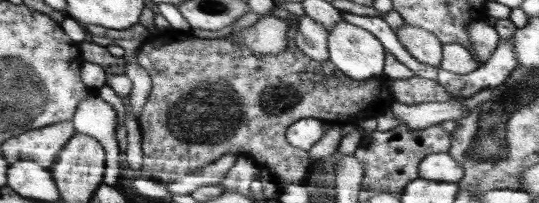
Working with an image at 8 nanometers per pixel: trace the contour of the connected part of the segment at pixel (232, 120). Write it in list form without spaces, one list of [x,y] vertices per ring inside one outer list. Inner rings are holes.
[[[294,17],[292,24],[287,30],[287,47],[282,54],[258,54],[251,52],[246,45],[236,43],[230,37],[223,37],[218,39],[204,39],[191,34],[180,35],[178,40],[172,43],[166,44],[151,44],[149,42],[143,42],[136,54],[136,64],[148,72],[151,76],[151,91],[147,98],[146,104],[142,107],[141,115],[137,118],[141,137],[142,137],[142,152],[143,163],[140,176],[162,180],[162,182],[174,182],[182,178],[184,174],[188,172],[194,172],[194,170],[200,170],[204,168],[206,164],[212,164],[214,160],[218,160],[220,156],[224,154],[236,154],[238,156],[250,156],[252,160],[259,166],[268,169],[275,179],[283,185],[283,187],[292,186],[296,183],[303,183],[308,177],[310,170],[312,169],[312,162],[309,159],[309,152],[292,146],[285,138],[286,130],[288,127],[297,120],[303,118],[318,118],[323,121],[330,121],[337,124],[354,124],[363,123],[368,119],[376,119],[377,116],[382,116],[386,108],[391,107],[393,103],[392,89],[390,88],[389,81],[391,78],[386,74],[382,74],[377,77],[369,79],[356,80],[346,76],[339,68],[336,68],[334,64],[329,61],[316,62],[312,61],[308,56],[304,55],[304,52],[296,46],[295,34],[297,33],[299,18]]]

